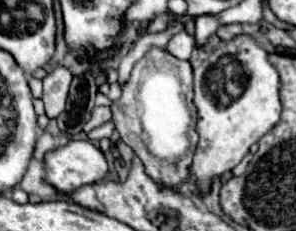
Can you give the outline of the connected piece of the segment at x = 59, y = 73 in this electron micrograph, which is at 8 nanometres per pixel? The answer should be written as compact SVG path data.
M56 68L44 78L44 106L46 106L46 116L56 118L68 100L68 90L72 84L72 74L66 68Z

